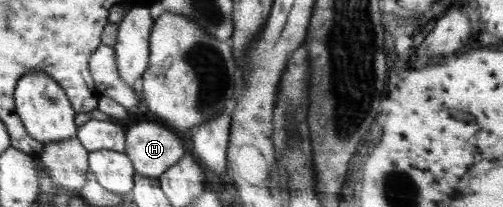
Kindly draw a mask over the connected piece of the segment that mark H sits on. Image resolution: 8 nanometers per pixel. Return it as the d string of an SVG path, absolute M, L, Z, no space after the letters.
M132 122L125 138L124 153L131 160L135 172L155 180L173 164L179 163L186 152L181 138L155 122Z

